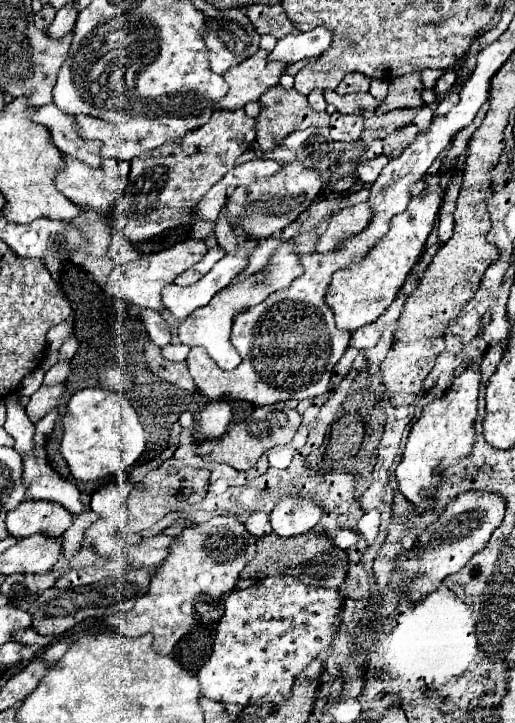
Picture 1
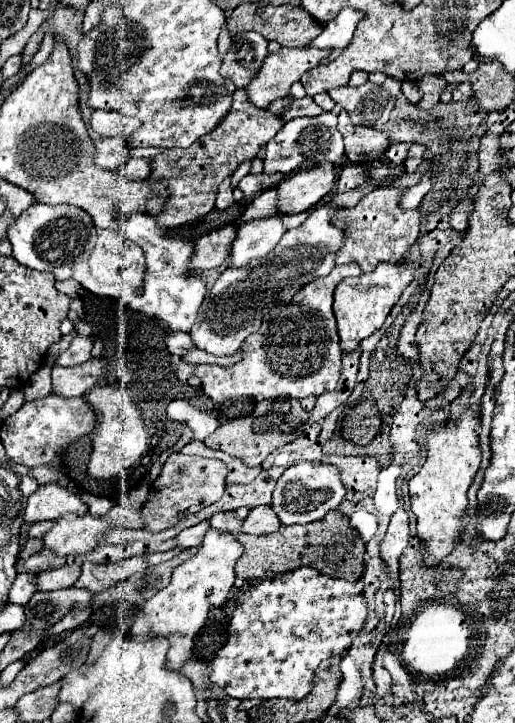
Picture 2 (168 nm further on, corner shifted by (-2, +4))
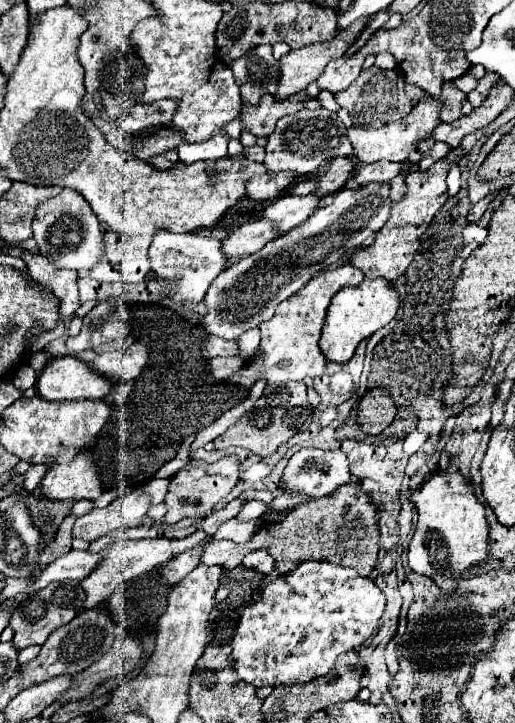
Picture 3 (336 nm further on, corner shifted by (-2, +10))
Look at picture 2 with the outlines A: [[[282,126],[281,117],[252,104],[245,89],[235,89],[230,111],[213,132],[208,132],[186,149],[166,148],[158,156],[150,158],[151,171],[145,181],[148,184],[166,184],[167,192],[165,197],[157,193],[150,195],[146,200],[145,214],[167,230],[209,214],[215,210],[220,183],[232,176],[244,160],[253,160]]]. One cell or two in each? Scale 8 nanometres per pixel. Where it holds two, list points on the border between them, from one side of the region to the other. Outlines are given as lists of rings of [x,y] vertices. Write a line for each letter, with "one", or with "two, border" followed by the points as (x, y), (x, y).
A: one

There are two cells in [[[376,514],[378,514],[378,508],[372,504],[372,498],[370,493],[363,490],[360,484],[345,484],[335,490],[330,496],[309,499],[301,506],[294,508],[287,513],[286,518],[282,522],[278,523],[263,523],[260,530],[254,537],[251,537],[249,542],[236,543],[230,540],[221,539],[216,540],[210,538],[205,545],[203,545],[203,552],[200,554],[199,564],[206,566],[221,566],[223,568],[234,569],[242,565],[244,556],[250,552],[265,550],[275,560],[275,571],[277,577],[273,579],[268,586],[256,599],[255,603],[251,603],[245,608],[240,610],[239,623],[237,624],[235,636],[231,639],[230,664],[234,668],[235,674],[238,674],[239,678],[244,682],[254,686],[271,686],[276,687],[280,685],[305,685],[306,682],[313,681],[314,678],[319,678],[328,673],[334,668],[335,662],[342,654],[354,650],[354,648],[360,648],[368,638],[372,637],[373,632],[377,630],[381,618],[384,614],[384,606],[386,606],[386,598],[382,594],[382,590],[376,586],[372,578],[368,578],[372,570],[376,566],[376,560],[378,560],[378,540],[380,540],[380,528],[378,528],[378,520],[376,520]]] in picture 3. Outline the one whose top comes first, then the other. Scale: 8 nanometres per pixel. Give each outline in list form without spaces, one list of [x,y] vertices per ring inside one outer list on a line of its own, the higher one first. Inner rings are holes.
[[[345,484],[335,490],[330,496],[309,499],[301,506],[294,508],[287,513],[286,518],[278,523],[263,523],[260,530],[249,542],[236,543],[230,540],[216,540],[210,538],[203,545],[203,552],[200,554],[199,564],[206,566],[221,566],[234,569],[242,565],[244,556],[250,552],[265,550],[275,560],[275,571],[278,575],[286,575],[295,570],[302,562],[308,560],[326,561],[339,566],[354,568],[362,576],[370,576],[378,560],[378,540],[380,540],[380,528],[376,520],[378,508],[372,504],[370,493],[363,490],[360,484]]]
[[[308,560],[302,562],[295,570],[286,575],[277,575],[268,586],[256,599],[255,603],[251,603],[245,608],[240,610],[239,623],[237,624],[235,636],[231,639],[230,664],[234,668],[235,674],[238,674],[239,678],[244,682],[254,686],[271,686],[276,687],[280,685],[305,685],[306,682],[313,681],[314,678],[319,678],[328,673],[334,668],[335,662],[342,654],[354,650],[354,648],[360,648],[368,638],[372,637],[373,632],[377,630],[381,618],[384,614],[384,606],[386,606],[386,598],[382,594],[382,590],[376,586],[372,578],[368,578],[358,574],[354,568],[339,566],[338,564],[332,564],[326,561]]]

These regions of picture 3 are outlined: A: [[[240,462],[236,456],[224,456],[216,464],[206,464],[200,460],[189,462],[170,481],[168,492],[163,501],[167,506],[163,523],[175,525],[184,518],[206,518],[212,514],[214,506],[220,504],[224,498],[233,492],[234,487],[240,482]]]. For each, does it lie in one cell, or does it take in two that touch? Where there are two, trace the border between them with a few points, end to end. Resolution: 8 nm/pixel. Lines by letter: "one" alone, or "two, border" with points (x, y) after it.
A: one

